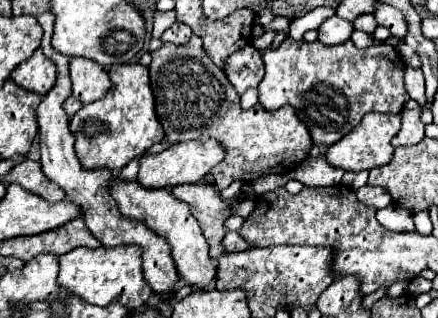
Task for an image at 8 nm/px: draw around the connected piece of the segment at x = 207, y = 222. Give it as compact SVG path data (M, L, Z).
M205 183L177 185L177 189L171 189L171 193L191 207L191 215L199 221L201 231L209 243L211 257L219 257L223 253L221 249L221 239L225 235L223 221L229 217L229 205L239 197L223 201L219 197L219 191L215 191L213 185Z

